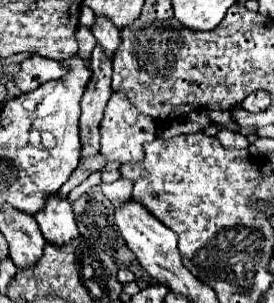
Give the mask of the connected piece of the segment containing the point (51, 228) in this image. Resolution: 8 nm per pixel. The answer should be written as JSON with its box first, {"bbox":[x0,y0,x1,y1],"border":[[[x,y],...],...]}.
{"bbox":[34,195,80,247],"border":[[[58,195],[50,197],[42,213],[36,213],[34,219],[38,221],[46,241],[52,245],[62,247],[74,241],[76,237],[80,237],[76,221],[74,221],[72,205],[66,199],[60,199]]]}

